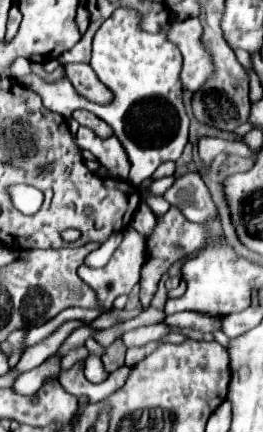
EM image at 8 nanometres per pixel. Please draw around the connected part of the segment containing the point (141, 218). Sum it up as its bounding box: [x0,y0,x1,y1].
[130,202,156,238]

